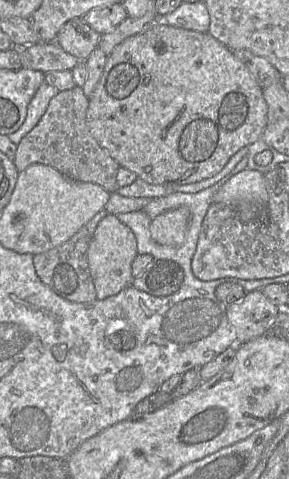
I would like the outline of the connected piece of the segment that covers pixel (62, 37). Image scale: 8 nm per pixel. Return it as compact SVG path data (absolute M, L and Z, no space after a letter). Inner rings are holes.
M82 18L67 21L59 30L56 43L81 62L86 61L98 47L101 34L93 30Z

